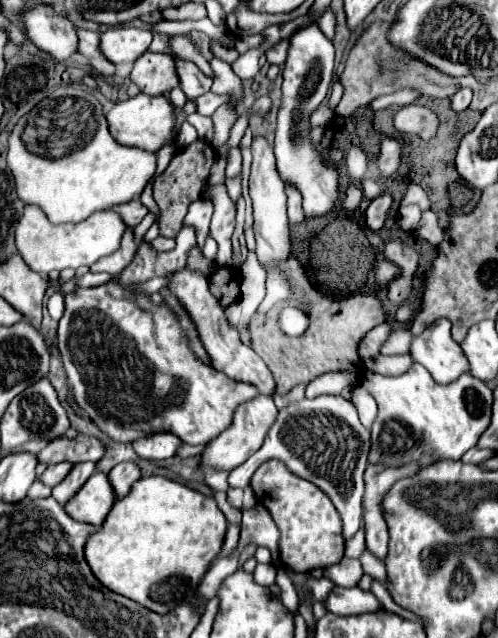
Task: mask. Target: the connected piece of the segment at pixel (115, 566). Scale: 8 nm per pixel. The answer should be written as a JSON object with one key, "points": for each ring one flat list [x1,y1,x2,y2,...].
{"points":[[145,476,131,486,131,492,125,498,113,504,103,526,95,536,89,536,83,552,87,564,91,564,91,572,95,572,95,578,105,588,115,590,157,614,167,614,175,606,193,600,193,590,199,586,213,558,221,552,225,530,227,520,213,498,163,476]]}

